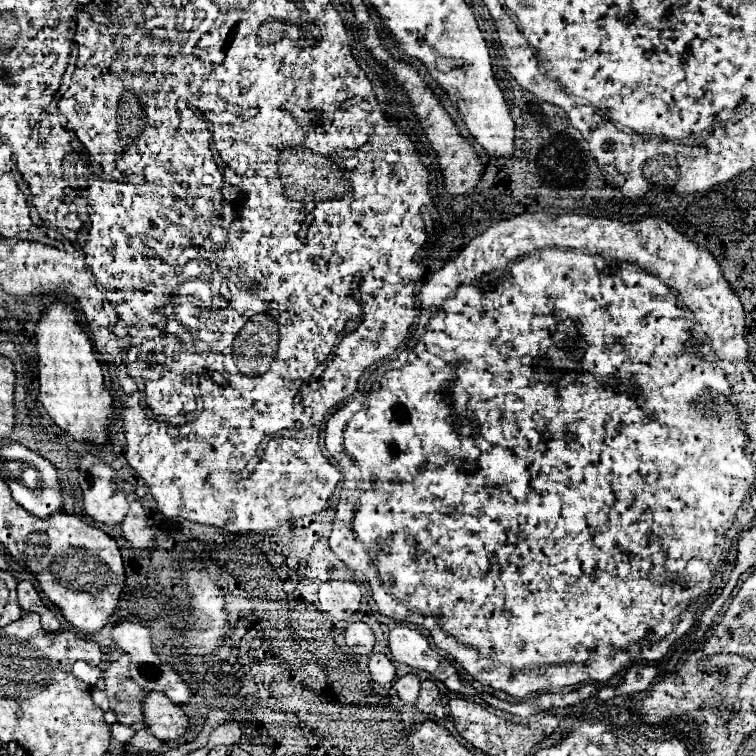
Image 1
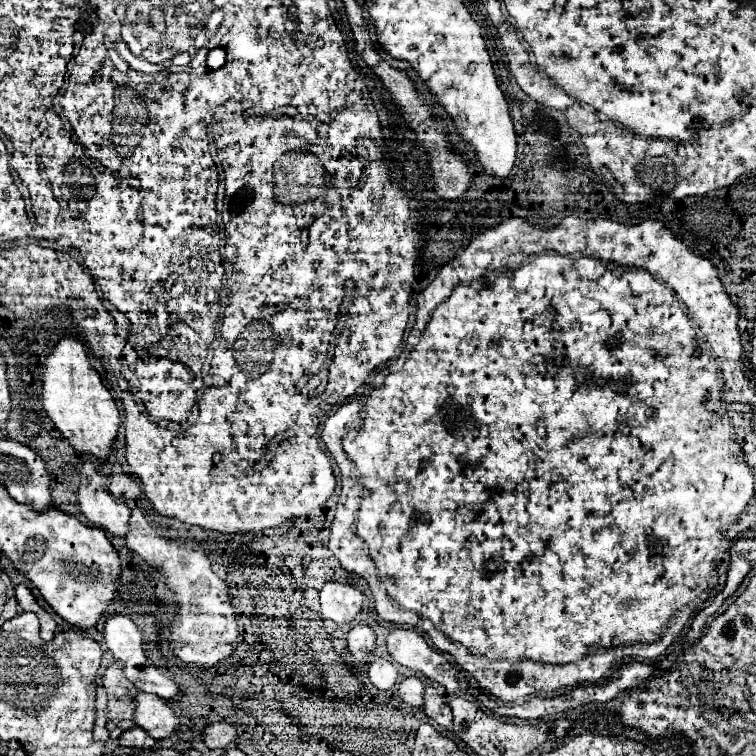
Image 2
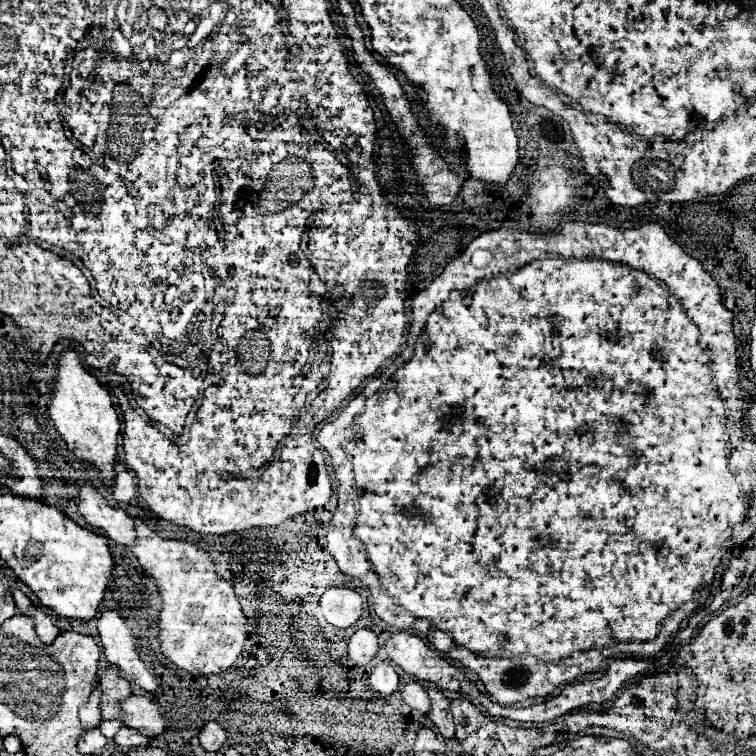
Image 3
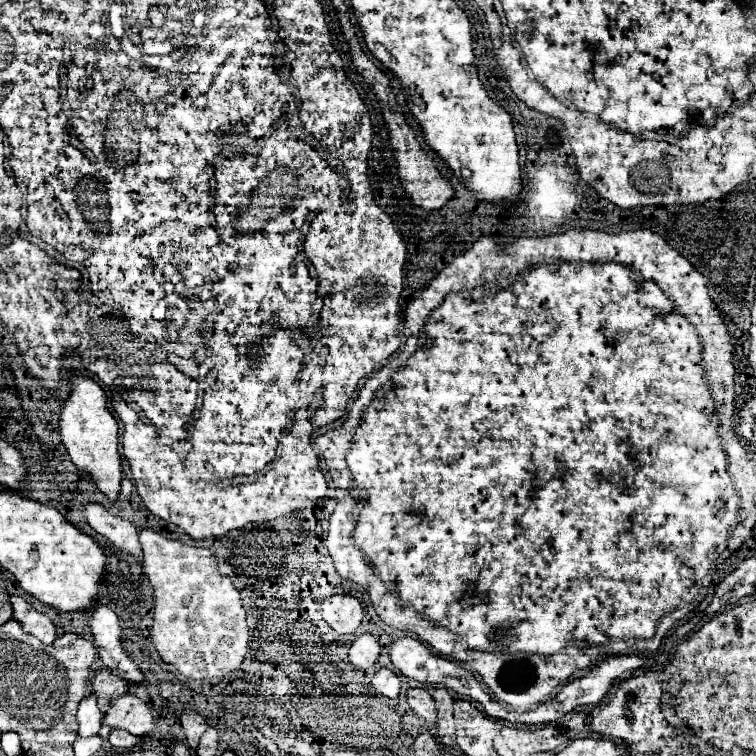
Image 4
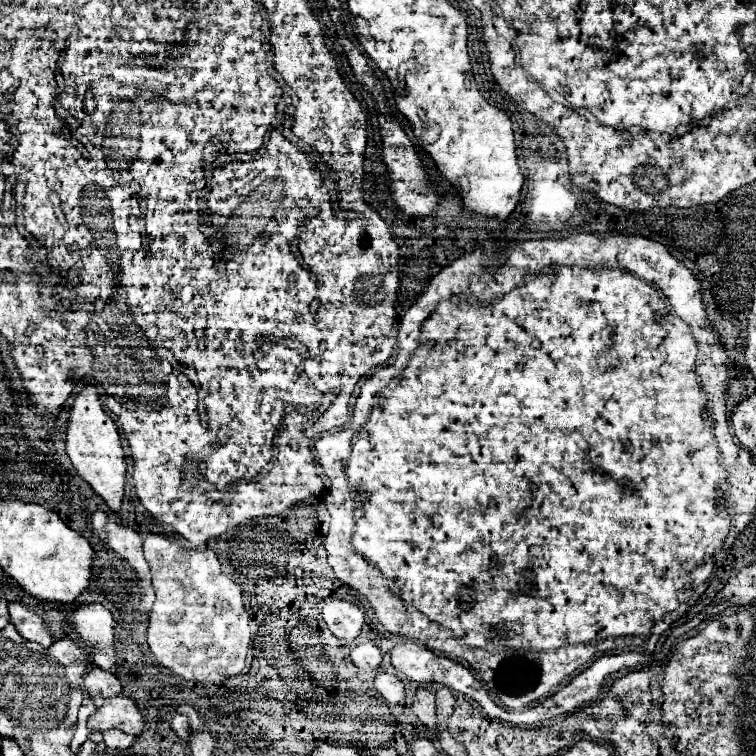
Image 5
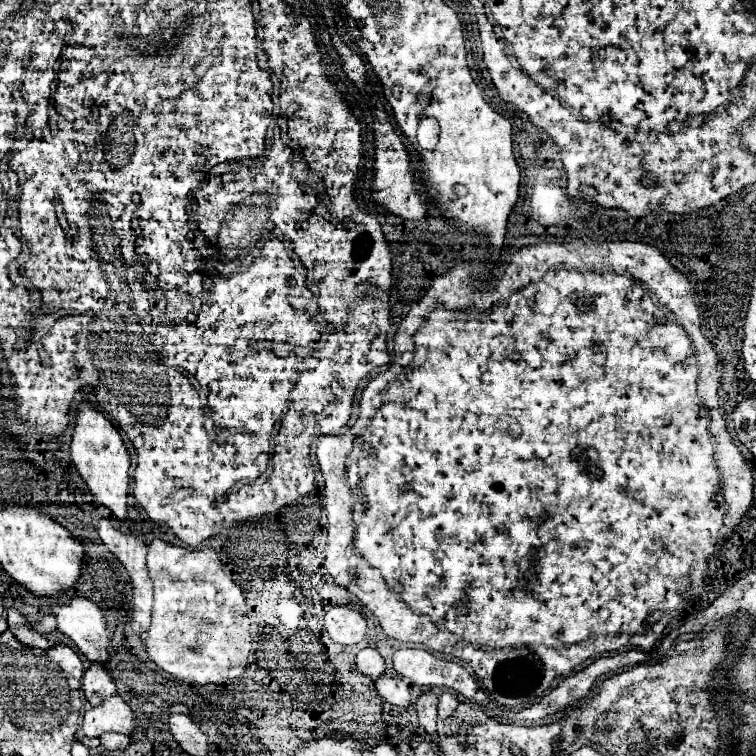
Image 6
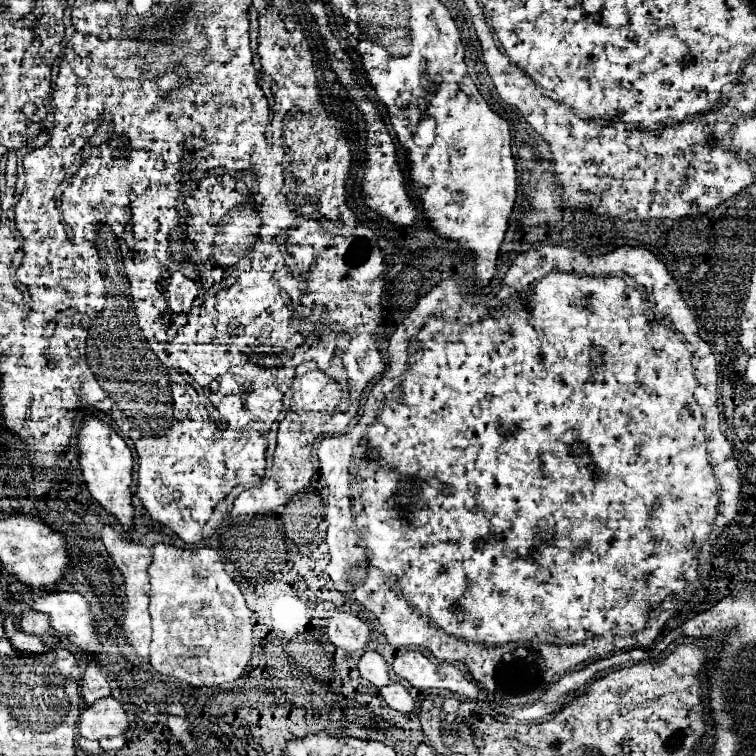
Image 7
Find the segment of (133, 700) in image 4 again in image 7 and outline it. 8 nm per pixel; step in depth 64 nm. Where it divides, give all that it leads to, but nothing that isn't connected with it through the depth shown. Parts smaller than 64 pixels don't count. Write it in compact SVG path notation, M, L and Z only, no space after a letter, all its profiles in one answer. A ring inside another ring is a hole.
M108 696L98 700L94 706L88 706L82 716L78 730L88 740L100 740L104 736L118 736L128 730L128 718L122 704Z

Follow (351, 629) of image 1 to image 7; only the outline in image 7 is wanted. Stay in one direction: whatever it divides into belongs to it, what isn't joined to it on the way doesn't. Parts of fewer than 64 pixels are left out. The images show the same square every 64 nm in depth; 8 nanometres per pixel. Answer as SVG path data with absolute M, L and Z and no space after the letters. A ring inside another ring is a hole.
M376 650L362 652L362 656L358 660L358 670L360 670L360 674L368 682L372 682L378 688L384 686L384 684L390 684L390 676L388 676L386 662L384 662L384 658Z

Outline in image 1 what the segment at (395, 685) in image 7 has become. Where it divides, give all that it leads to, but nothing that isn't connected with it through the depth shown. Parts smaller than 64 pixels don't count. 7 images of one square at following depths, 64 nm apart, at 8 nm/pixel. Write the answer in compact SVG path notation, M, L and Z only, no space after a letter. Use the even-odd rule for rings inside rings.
M372 652L368 654L369 672L372 672L372 680L376 680L378 684L388 684L397 678L396 668L392 660L388 660L386 654L380 652Z

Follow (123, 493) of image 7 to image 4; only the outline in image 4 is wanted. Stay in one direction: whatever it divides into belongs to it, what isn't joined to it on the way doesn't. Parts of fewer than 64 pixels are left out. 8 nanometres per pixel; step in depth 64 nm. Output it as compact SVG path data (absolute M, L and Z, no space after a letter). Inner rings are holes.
M68 370L66 382L70 386L70 396L62 402L62 408L58 412L58 422L60 422L58 430L60 430L62 442L70 454L70 460L80 470L90 474L98 490L104 492L110 502L116 502L120 492L122 466L120 466L120 454L118 454L118 422L108 408L108 398L96 380L84 378L74 370Z

